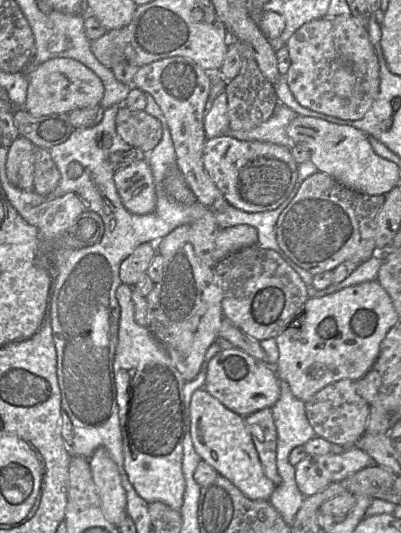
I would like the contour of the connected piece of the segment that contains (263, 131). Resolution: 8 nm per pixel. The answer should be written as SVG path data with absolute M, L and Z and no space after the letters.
M279 102L267 121L252 130L228 131L228 136L241 141L267 142L291 148L287 127L297 116L296 112Z

